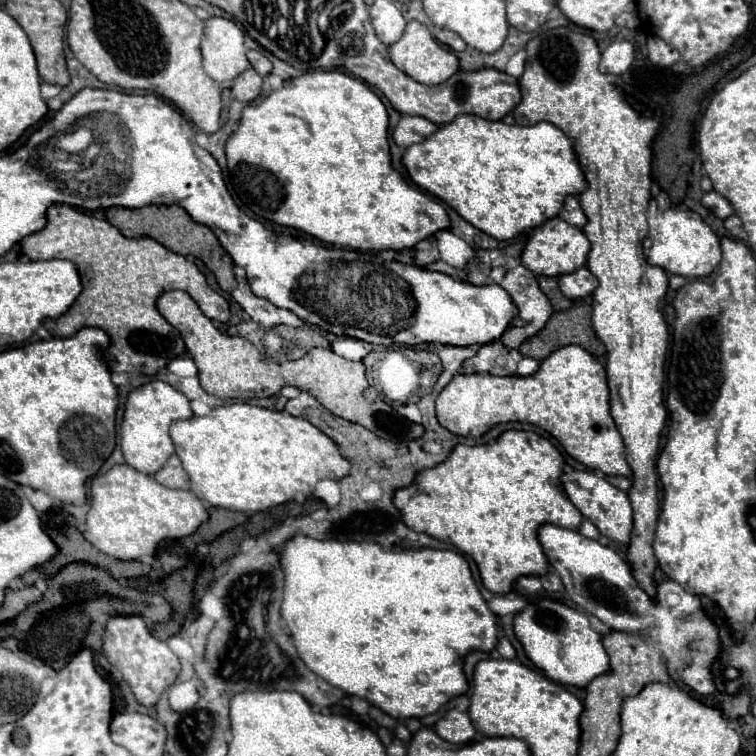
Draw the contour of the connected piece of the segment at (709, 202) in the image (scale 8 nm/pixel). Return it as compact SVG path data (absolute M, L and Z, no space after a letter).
M711 190L711 192L707 192L707 194L703 196L703 206L709 208L709 210L711 210L717 218L721 218L721 220L733 216L733 206L731 206L731 202L727 202L727 198L723 198L723 196L721 196L719 192L715 192L715 190Z

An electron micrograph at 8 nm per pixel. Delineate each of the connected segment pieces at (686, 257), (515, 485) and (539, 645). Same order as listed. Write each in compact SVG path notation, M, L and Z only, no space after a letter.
M668 208L648 221L652 246L647 254L647 262L667 270L669 274L679 274L687 278L701 278L711 274L721 262L722 251L719 236L707 226L704 219L687 208Z
M507 430L495 442L465 446L459 444L439 466L421 470L415 482L395 492L393 502L401 510L405 526L417 532L451 542L463 554L471 556L483 578L483 586L497 594L507 594L519 576L541 576L547 572L547 558L537 540L537 528L545 522L577 528L581 512L569 502L561 486L563 454L545 438L527 430Z
M541 600L521 610L515 616L513 628L529 660L553 682L583 689L595 676L609 670L609 656L601 644L601 636L591 630L587 614L579 610L553 600Z

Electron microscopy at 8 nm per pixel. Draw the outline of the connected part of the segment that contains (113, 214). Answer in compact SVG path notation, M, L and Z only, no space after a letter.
M149 204L143 208L107 208L107 222L113 224L115 228L121 230L123 236L127 238L139 238L139 236L149 236L155 238L159 244L163 244L167 250L177 252L177 254L193 254L197 258L201 258L203 262L209 264L209 268L213 270L213 274L219 280L219 286L227 292L231 292L237 282L235 282L235 274L233 274L233 260L231 256L221 248L217 236L213 234L213 230L205 224L193 222L193 218L179 206L179 204L171 204L171 206L159 206L159 204Z

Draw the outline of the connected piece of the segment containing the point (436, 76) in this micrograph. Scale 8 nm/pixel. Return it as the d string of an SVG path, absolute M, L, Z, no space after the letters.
M415 20L409 22L403 36L395 44L389 46L389 60L399 70L403 70L407 76L411 76L413 80L417 80L421 84L441 84L447 78L451 78L459 68L457 54L439 46L439 42L433 40L431 32L421 22L415 22Z

